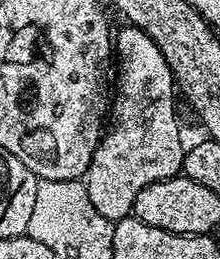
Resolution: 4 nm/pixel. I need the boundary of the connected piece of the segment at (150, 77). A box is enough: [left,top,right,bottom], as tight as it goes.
[85,24,185,223]

